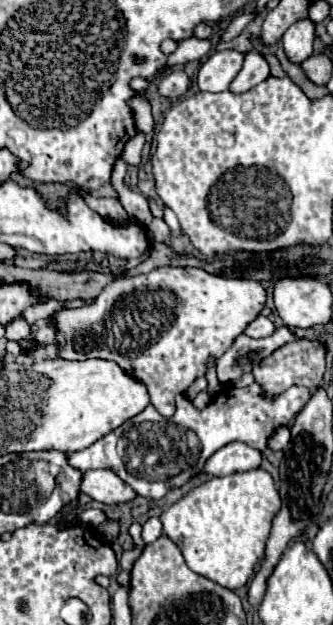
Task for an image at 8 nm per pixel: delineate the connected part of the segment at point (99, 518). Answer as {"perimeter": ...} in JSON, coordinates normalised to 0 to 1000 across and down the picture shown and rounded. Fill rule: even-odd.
{"perimeter":[[[261,814],[261,818],[237,821],[237,834],[261,837],[261,840],[303,840],[321,834],[321,824],[303,814]]]}

